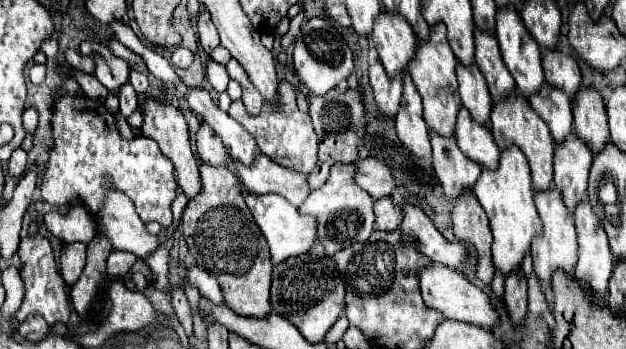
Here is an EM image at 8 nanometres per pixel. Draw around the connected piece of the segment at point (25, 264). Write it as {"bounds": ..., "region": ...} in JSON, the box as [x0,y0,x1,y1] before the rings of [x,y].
{"bounds":[16,234,70,326],"region":[[[42,234],[28,236],[28,238],[22,238],[18,254],[22,260],[20,274],[24,280],[26,294],[24,294],[24,302],[22,302],[20,310],[16,312],[16,320],[24,322],[28,314],[40,314],[50,326],[56,322],[68,322],[68,318],[70,318],[70,296],[68,296],[70,286],[64,284],[62,276],[56,270],[52,244]]]}

